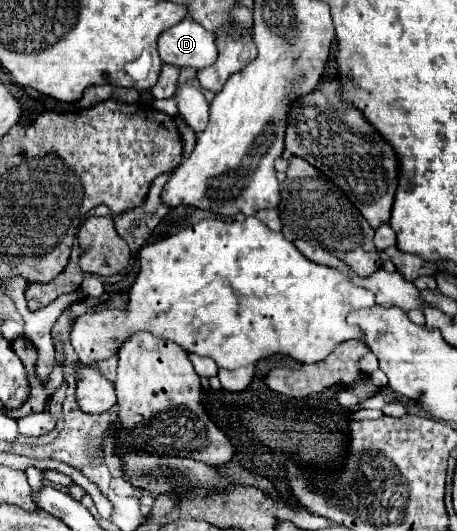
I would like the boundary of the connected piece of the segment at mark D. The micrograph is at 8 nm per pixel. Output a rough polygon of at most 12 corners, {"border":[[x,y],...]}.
{"border":[[185,18],[159,36],[163,64],[205,68],[215,36]]}

